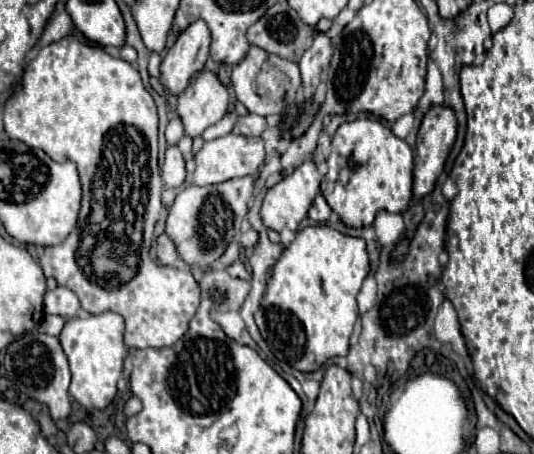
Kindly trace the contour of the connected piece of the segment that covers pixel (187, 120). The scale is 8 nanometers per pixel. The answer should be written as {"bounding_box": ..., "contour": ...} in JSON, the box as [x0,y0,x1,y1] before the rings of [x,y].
{"bounding_box":[175,72,229,138],"contour":[[[199,72],[195,82],[191,82],[191,90],[181,94],[177,100],[175,114],[183,122],[183,130],[187,136],[197,138],[205,128],[219,122],[229,106],[229,94],[221,80],[213,72]]]}

